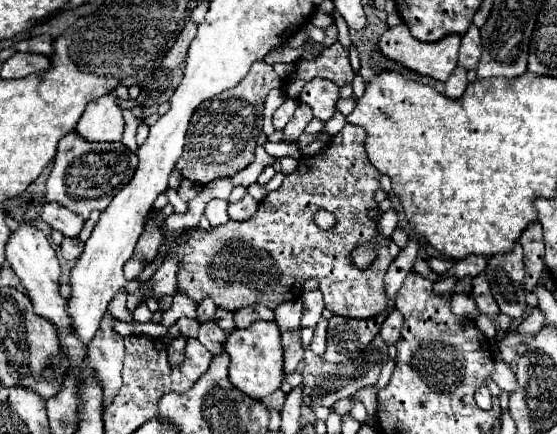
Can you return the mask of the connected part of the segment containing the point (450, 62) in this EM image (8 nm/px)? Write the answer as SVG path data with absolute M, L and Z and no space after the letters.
M405 24L393 26L383 34L383 54L387 58L393 58L395 62L403 64L405 68L415 70L417 74L423 74L423 76L431 76L431 78L441 80L441 82L447 82L453 68L457 66L459 46L461 46L459 34L449 34L445 38L441 38L441 42L417 42L417 38L411 36L411 32Z

